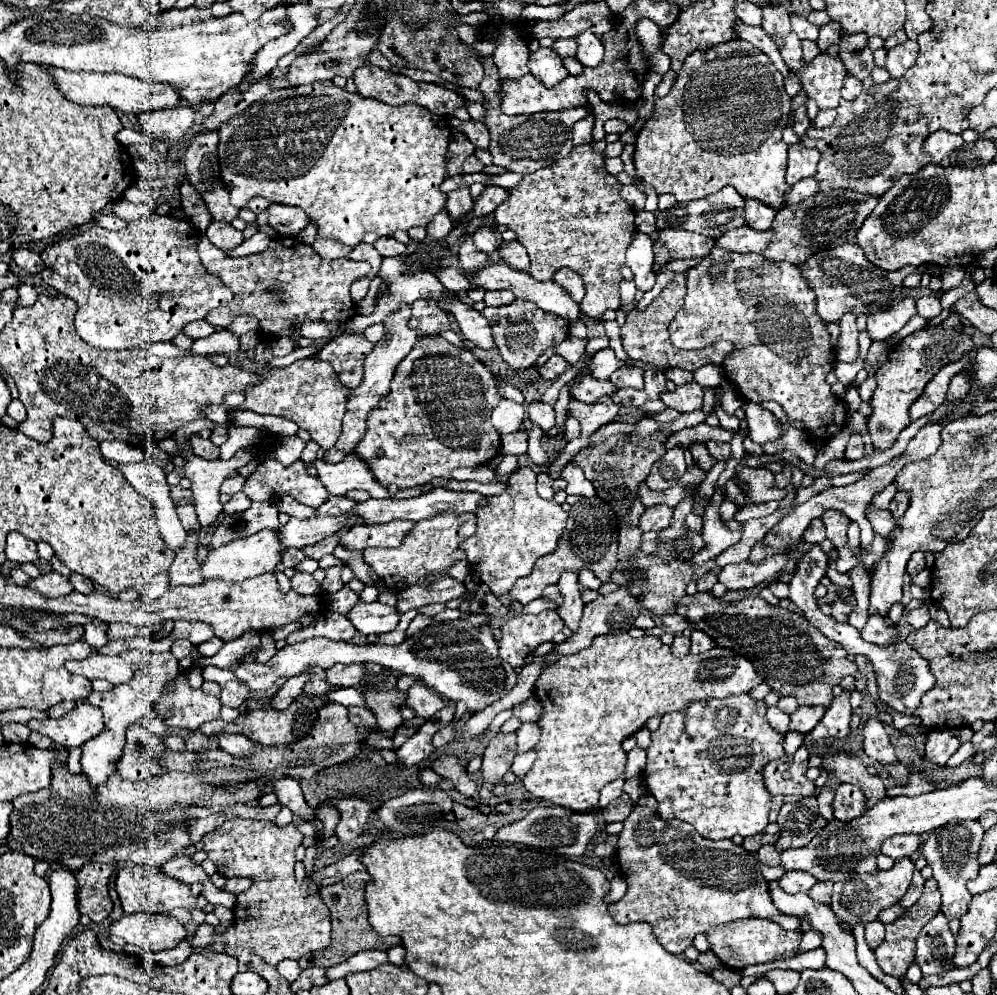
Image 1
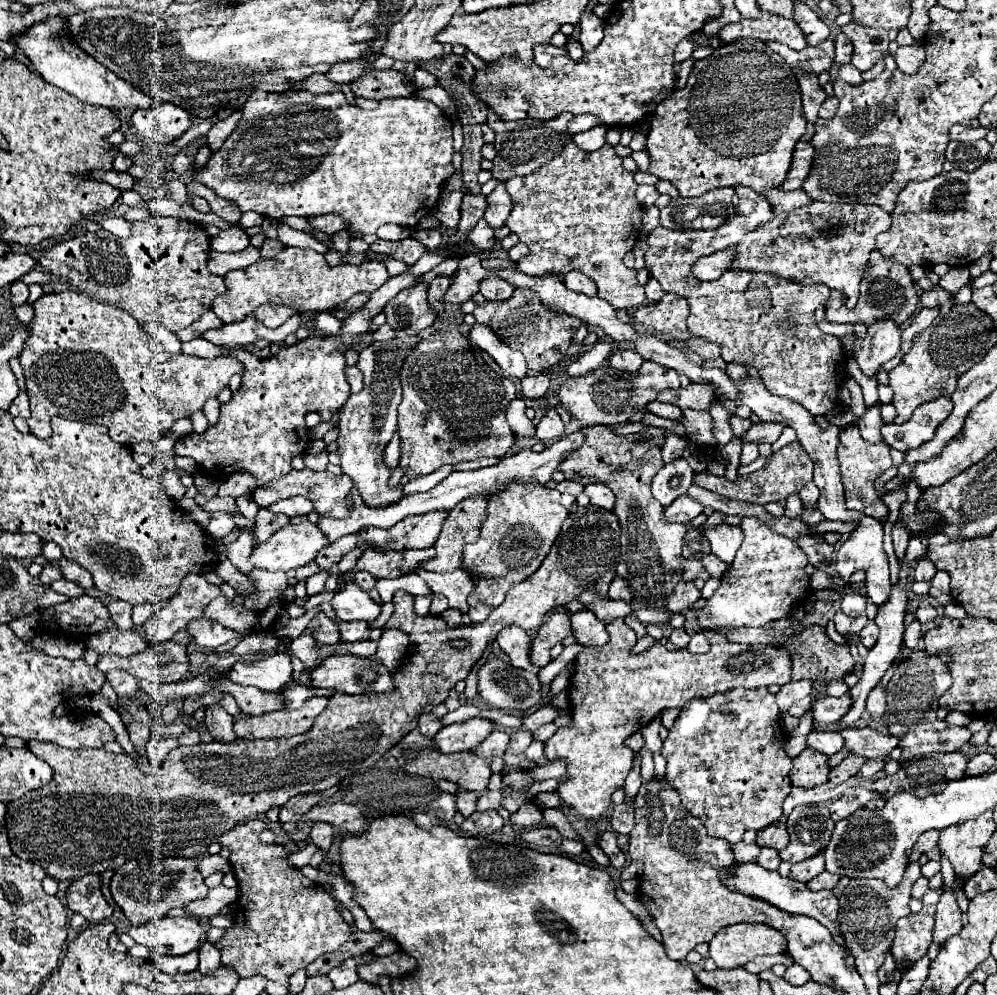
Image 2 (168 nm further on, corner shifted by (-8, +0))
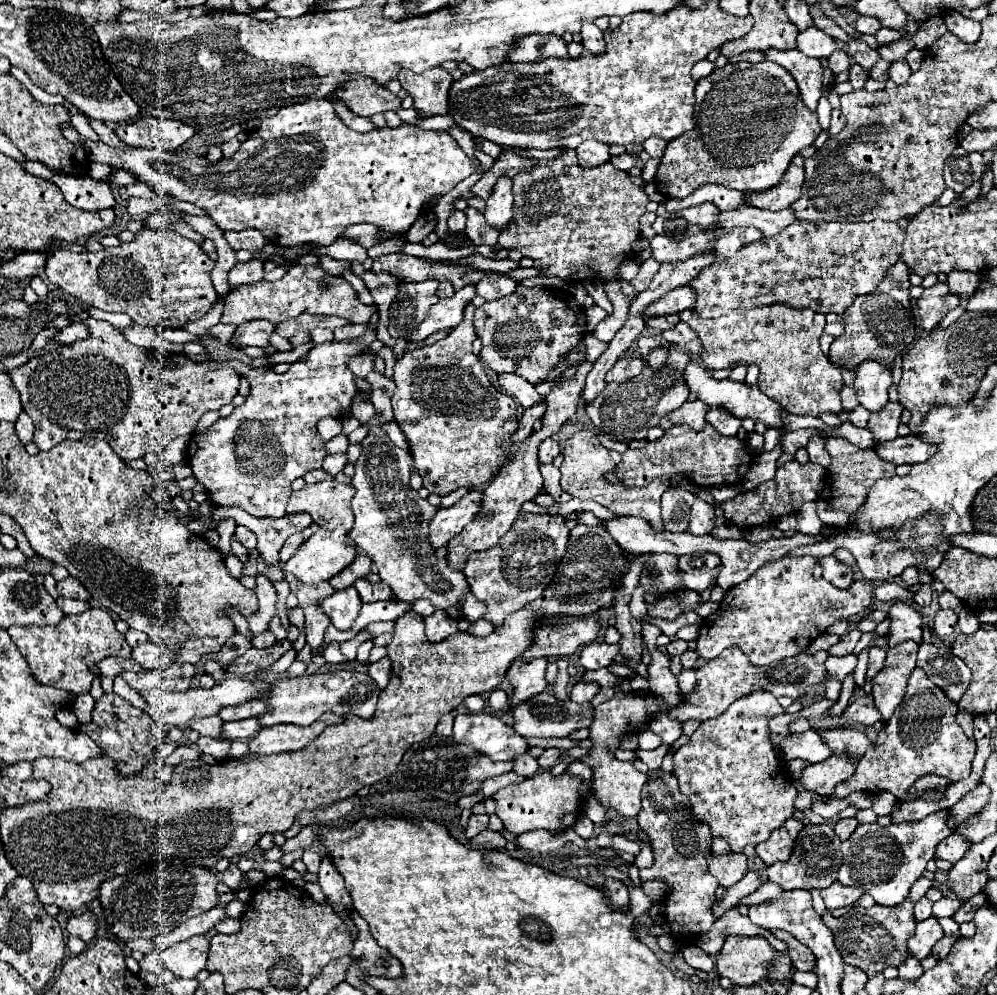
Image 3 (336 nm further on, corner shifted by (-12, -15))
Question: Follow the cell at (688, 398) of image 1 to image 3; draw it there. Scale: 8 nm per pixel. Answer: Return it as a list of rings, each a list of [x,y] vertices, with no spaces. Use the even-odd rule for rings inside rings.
[[[696,400],[696,402],[686,402],[686,404],[680,406],[678,410],[670,412],[668,416],[664,416],[664,418],[660,420],[660,428],[662,428],[662,430],[668,430],[668,428],[672,428],[672,426],[676,426],[676,424],[686,424],[686,426],[690,426],[690,428],[694,428],[694,430],[700,430],[700,428],[704,428],[704,424],[706,424],[706,420],[704,420],[706,410],[708,410],[708,406],[706,406],[704,402],[700,402],[700,400]]]

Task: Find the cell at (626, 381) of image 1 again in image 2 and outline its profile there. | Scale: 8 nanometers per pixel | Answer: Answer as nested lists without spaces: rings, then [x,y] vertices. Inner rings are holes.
[[[620,351],[620,353],[614,353],[608,363],[610,363],[610,367],[616,369],[616,371],[638,373],[638,369],[640,369],[640,365],[644,363],[644,359],[642,359],[636,351]]]

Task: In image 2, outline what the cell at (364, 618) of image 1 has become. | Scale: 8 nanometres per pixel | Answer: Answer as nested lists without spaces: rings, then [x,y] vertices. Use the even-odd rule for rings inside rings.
[[[346,583],[332,599],[332,607],[342,621],[366,621],[374,623],[380,615],[380,605],[368,597],[366,591],[358,589],[354,583]]]

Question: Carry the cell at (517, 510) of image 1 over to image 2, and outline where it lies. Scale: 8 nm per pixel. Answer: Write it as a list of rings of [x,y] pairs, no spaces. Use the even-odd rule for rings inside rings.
[[[536,479],[528,483],[514,481],[504,491],[490,497],[488,517],[480,529],[480,537],[474,545],[464,547],[462,557],[462,567],[472,575],[476,583],[468,611],[472,623],[484,621],[488,617],[488,613],[482,613],[482,605],[490,609],[498,607],[512,585],[530,577],[542,565],[566,517],[568,509],[560,505],[560,491],[548,489]]]

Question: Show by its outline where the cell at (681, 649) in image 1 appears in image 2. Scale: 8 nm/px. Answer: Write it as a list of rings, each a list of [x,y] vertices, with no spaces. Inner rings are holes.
[[[672,629],[672,633],[670,633],[670,643],[674,645],[674,647],[678,647],[678,649],[684,649],[686,645],[688,645],[688,641],[690,641],[690,635],[684,631],[684,629]]]

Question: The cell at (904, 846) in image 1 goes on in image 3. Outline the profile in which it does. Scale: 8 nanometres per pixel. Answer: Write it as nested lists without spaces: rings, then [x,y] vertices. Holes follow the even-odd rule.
[[[954,832],[952,836],[948,836],[948,840],[944,840],[944,844],[940,844],[940,848],[936,848],[936,856],[956,864],[960,858],[964,858],[966,850],[968,850],[968,840],[964,840],[964,836],[960,836],[958,832]]]

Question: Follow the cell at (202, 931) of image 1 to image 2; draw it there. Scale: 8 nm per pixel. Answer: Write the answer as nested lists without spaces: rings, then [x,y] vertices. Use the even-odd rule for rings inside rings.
[[[208,941],[202,943],[202,947],[200,947],[200,967],[198,969],[202,973],[210,973],[218,965],[220,965],[220,951]]]

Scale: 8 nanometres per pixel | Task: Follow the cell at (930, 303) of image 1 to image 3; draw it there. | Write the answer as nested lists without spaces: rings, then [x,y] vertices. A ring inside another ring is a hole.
[[[936,282],[932,288],[926,288],[922,296],[916,300],[918,304],[918,314],[920,314],[920,324],[924,330],[932,330],[940,324],[940,320],[956,308],[960,298],[948,288],[946,282]]]

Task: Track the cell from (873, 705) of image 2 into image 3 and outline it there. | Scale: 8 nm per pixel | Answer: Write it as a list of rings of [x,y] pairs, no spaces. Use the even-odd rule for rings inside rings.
[[[912,640],[888,648],[884,668],[872,680],[874,684],[872,696],[876,700],[876,708],[882,714],[884,722],[892,716],[894,708],[902,702],[906,694],[910,672],[916,668],[916,652],[918,644],[912,644]]]

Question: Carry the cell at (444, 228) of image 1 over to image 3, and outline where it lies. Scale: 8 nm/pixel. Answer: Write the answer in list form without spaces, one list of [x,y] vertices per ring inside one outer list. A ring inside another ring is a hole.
[[[454,210],[448,218],[448,228],[450,232],[456,232],[456,234],[462,234],[464,232],[464,224],[466,224],[466,212],[458,212]]]

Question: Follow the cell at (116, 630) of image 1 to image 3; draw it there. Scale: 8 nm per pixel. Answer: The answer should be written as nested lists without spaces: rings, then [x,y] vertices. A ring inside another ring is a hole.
[[[104,658],[104,660],[100,660],[98,670],[100,670],[100,674],[102,674],[102,676],[110,676],[110,678],[114,678],[114,676],[122,674],[124,670],[138,670],[138,666],[136,666],[132,660],[128,660],[128,662],[124,664],[124,660]]]

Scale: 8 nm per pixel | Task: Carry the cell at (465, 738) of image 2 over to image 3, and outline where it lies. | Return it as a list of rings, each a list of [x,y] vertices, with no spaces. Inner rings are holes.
[[[486,712],[458,714],[452,736],[458,744],[472,746],[492,760],[512,760],[530,748],[528,740],[516,734],[512,726]]]

